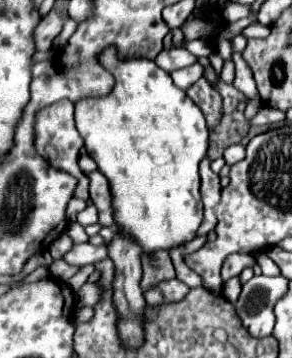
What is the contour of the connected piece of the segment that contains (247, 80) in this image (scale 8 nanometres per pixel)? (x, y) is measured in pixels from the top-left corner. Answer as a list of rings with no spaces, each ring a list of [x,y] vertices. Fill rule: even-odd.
[[[239,53],[233,55],[233,63],[235,63],[233,87],[237,87],[247,99],[257,99],[259,93],[255,89],[255,79],[251,77],[251,69],[247,69],[247,63],[243,61],[243,57]]]

